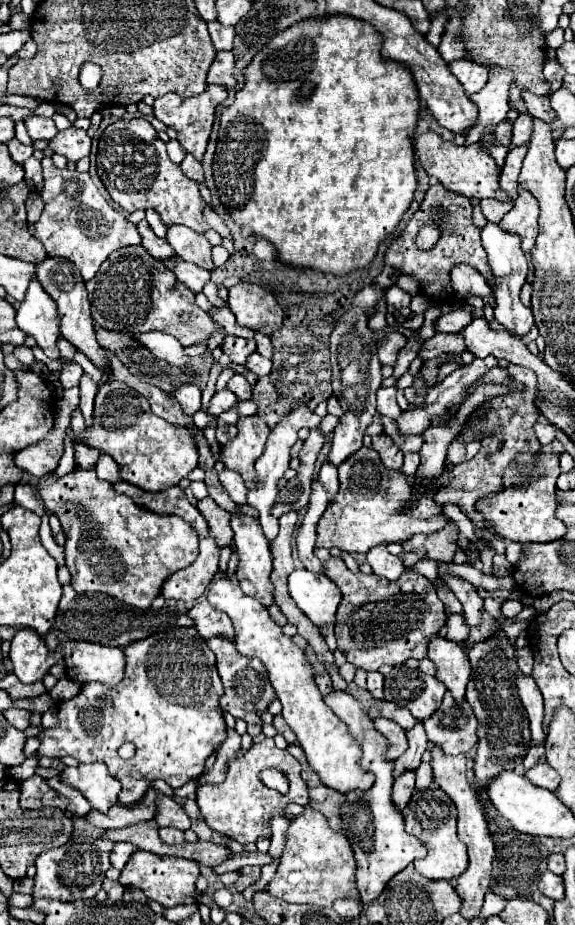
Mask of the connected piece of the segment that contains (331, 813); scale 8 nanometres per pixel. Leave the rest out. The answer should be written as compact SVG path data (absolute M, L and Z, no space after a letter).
M289 745L287 751L289 751L289 753L301 763L301 767L303 767L303 769L301 769L301 777L303 777L303 781L305 781L307 787L309 787L309 797L311 797L309 805L311 805L313 809L317 809L319 813L323 813L333 829L341 829L339 805L341 805L343 799L345 799L343 793L333 791L333 789L329 789L329 787L325 787L325 785L321 783L321 779L315 775L315 771L307 765L305 753L303 753L303 749L301 749L299 745Z

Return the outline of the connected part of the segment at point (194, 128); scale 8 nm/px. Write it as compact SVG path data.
M209 85L205 89L205 93L201 95L195 95L195 97L189 97L189 99L183 99L175 93L169 93L169 95L163 95L159 99L155 99L155 105L153 105L153 113L159 121L163 121L167 127L173 127L177 131L177 139L181 143L181 147L195 155L199 161L205 153L205 147L207 147L207 141L209 141L209 135L211 135L211 127L213 127L213 119L215 119L215 109L217 105L221 105L223 101L227 99L227 89L225 87L219 87L219 85Z

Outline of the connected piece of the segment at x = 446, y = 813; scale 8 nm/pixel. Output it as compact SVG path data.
M429 787L423 791L415 789L411 801L403 809L403 817L407 831L415 835L429 851L425 859L413 863L423 877L449 881L467 869L467 847L457 837L457 807L439 787Z

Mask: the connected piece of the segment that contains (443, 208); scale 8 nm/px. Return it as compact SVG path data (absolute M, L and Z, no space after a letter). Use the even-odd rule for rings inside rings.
M435 183L433 187L429 187L419 211L411 217L411 221L407 223L401 237L397 237L389 245L385 263L395 267L399 273L405 273L405 275L411 275L413 279L417 279L421 293L433 303L439 303L439 297L443 301L453 297L451 269L455 267L455 263L469 263L485 277L487 283L491 283L491 267L487 267L487 257L485 257L485 249L481 245L479 227L473 223L471 211L473 211L471 203L465 195L451 195L451 191L447 191L441 183ZM423 225L435 225L441 231L439 241L429 251L421 251L415 243L417 233Z

